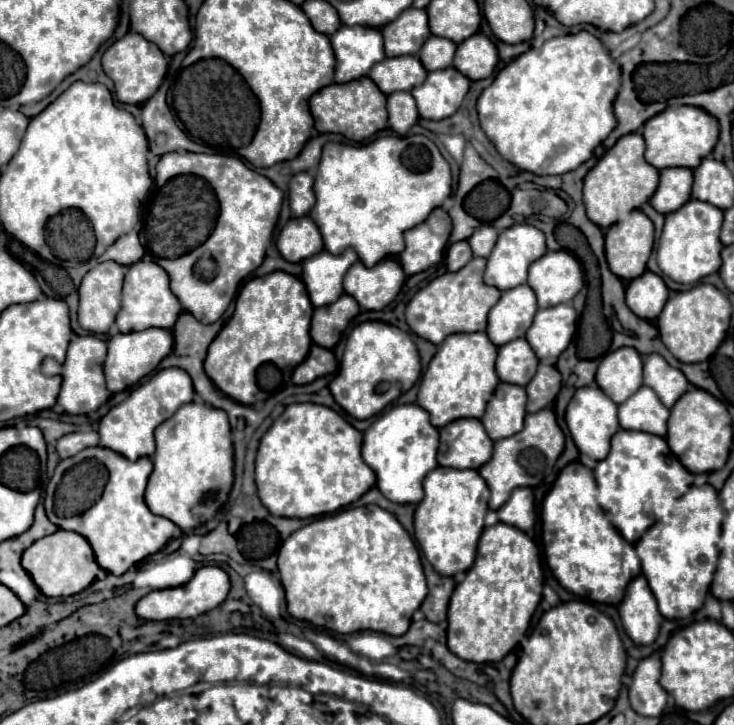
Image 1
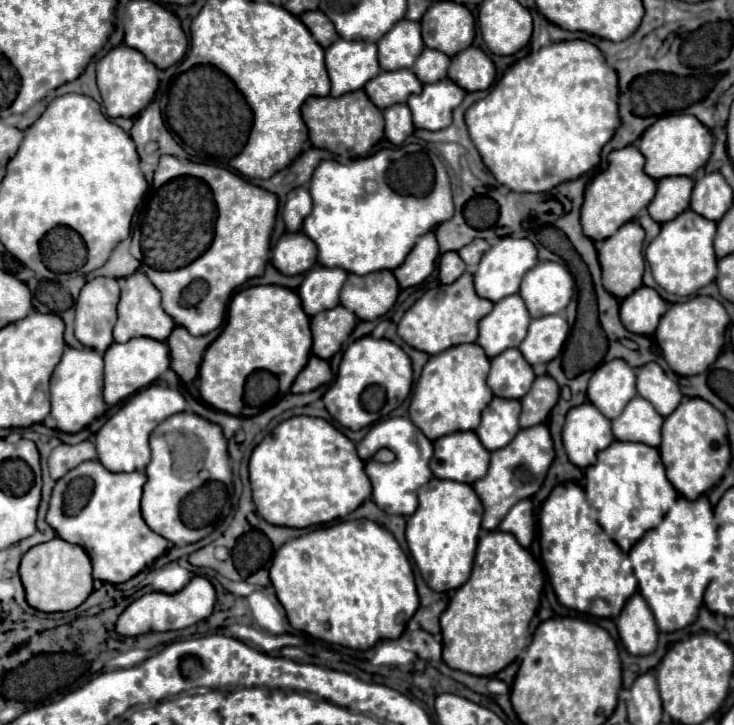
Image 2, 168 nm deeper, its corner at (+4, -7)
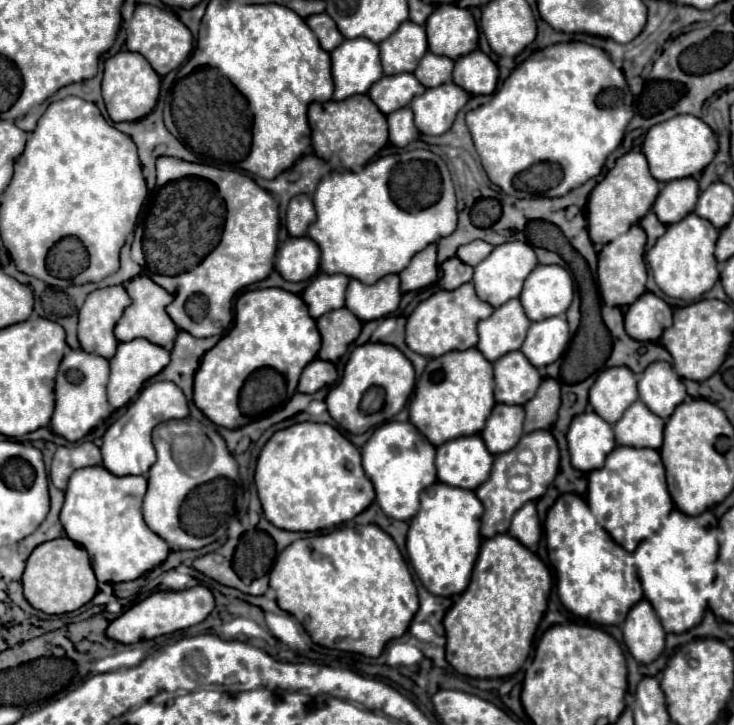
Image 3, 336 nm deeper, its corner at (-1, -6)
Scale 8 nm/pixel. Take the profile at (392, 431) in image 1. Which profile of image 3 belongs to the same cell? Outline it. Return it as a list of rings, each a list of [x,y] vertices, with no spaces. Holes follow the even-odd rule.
[[[388,421],[374,429],[372,437],[362,447],[362,467],[376,491],[376,503],[380,509],[398,521],[410,521],[418,513],[420,493],[436,481],[434,445],[418,435],[418,429],[406,421]]]

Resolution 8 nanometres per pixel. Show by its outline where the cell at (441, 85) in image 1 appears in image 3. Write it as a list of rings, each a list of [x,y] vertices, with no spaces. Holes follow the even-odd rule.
[[[444,83],[442,87],[426,89],[410,103],[418,131],[424,135],[446,133],[452,127],[456,113],[466,105],[468,99],[470,95],[454,83]]]

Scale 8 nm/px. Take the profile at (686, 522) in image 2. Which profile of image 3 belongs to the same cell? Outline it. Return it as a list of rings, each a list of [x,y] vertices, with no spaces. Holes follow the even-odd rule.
[[[674,509],[650,539],[644,539],[634,553],[628,552],[642,585],[642,599],[650,601],[662,621],[662,627],[666,627],[666,633],[684,633],[702,621],[706,599],[700,597],[700,587],[714,581],[718,541],[718,519],[710,511],[690,517]]]

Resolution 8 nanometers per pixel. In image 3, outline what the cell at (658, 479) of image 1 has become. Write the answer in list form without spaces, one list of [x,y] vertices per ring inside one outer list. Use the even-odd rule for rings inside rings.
[[[616,447],[606,457],[602,469],[590,471],[586,503],[600,525],[626,551],[634,551],[640,541],[652,537],[652,533],[662,525],[662,519],[676,509],[666,491],[664,467],[658,451],[636,447]]]

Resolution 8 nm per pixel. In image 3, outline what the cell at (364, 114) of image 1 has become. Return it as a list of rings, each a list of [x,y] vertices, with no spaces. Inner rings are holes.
[[[352,95],[344,101],[312,103],[308,107],[308,121],[312,129],[314,155],[330,165],[342,165],[348,171],[364,167],[388,143],[386,115],[370,103],[368,95]]]

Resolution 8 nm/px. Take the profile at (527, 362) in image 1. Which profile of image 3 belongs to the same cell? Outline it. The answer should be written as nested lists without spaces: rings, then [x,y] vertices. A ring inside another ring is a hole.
[[[512,351],[494,361],[494,397],[498,403],[524,405],[534,397],[540,381],[542,375],[522,351]]]

